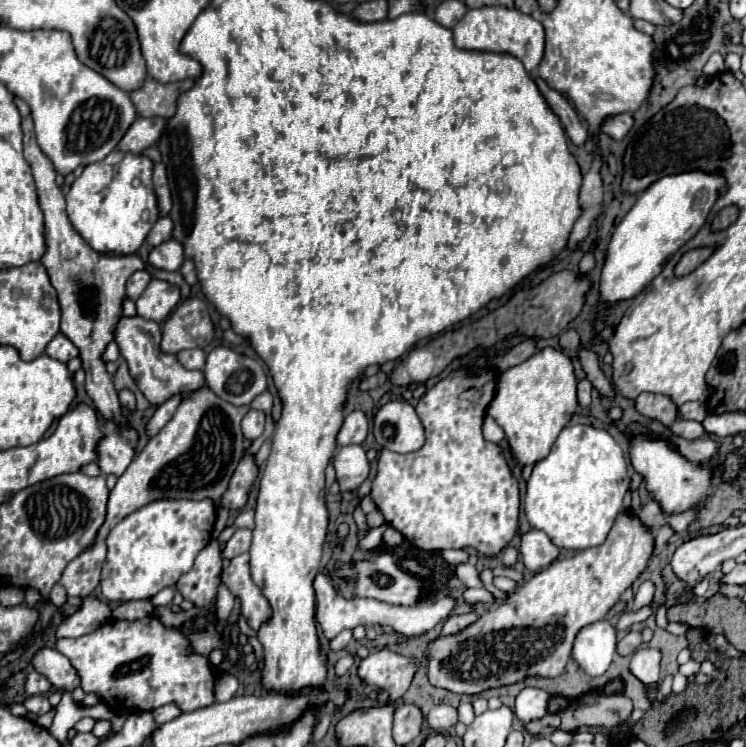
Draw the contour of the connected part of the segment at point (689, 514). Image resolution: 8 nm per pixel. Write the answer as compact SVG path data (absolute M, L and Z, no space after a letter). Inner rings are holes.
M697 508L695 510L687 510L687 512L683 512L683 514L673 514L673 516L663 516L663 524L667 524L667 526L671 526L675 532L683 532L687 526L689 526L689 522L693 520L693 516L695 516L695 512L697 512Z

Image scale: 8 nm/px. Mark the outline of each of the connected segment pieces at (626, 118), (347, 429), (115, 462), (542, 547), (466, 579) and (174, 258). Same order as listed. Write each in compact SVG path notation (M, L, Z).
M619 114L619 116L613 116L613 118L607 118L607 122L603 122L601 126L601 132L609 134L613 140L623 140L629 130L633 128L635 120L631 114Z
M353 410L351 414L345 416L343 426L337 434L337 442L341 446L349 446L349 444L361 444L367 438L369 432L369 422L367 416L361 410Z
M117 432L105 434L99 442L99 468L103 474L121 476L135 458L135 448L123 440Z
M531 530L523 534L519 552L523 556L525 568L529 568L531 572L539 572L547 568L559 556L559 548L541 530Z
M459 564L459 566L457 566L457 578L459 578L465 586L483 588L483 582L481 582L481 578L479 578L477 568L471 566L471 564Z
M169 240L169 242L163 242L161 246L153 248L153 252L149 254L149 262L159 268L159 270L169 270L169 272L175 272L181 268L185 260L185 250L183 250L183 244L179 244L177 240Z

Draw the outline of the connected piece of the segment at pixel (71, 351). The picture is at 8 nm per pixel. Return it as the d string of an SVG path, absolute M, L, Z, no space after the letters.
M57 334L45 348L45 354L59 360L59 362L69 362L71 358L79 356L77 346L65 336L65 334Z

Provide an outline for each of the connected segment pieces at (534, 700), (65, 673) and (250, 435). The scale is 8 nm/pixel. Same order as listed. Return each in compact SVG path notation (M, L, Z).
M523 688L515 700L515 714L523 722L539 720L547 714L549 694L541 688Z
M51 648L39 650L33 656L33 666L35 666L37 672L41 672L43 676L49 678L49 682L55 686L55 690L61 690L61 692L69 690L69 692L73 692L75 688L81 686L81 678L77 674L77 670L57 650L51 650Z
M249 410L241 422L241 428L243 428L243 436L247 440L253 440L253 438L259 438L263 434L263 428L265 428L265 412L261 410Z

